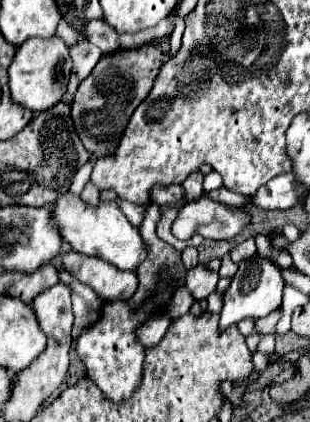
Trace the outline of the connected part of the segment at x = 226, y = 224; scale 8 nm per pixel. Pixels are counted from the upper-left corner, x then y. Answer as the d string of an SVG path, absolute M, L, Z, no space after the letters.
M203 196L179 210L177 220L173 222L173 234L181 240L191 238L193 234L213 240L231 240L247 224L251 224L251 216L243 208L231 208Z

